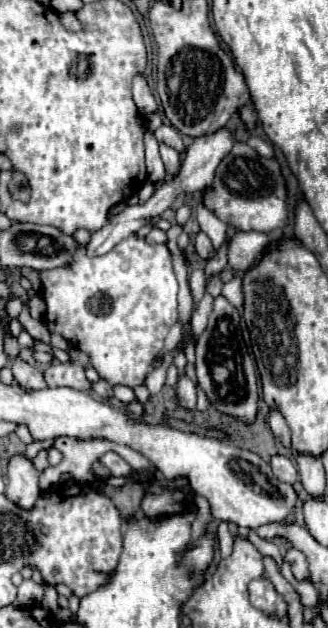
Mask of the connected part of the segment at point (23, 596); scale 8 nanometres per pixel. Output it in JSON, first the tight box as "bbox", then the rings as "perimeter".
{"bbox":[16,579,44,607],"perimeter":[[[26,579],[22,581],[22,585],[18,587],[18,597],[16,597],[16,605],[24,605],[24,607],[30,607],[30,605],[38,605],[44,597],[44,587],[42,583],[34,583],[32,579]]]}

